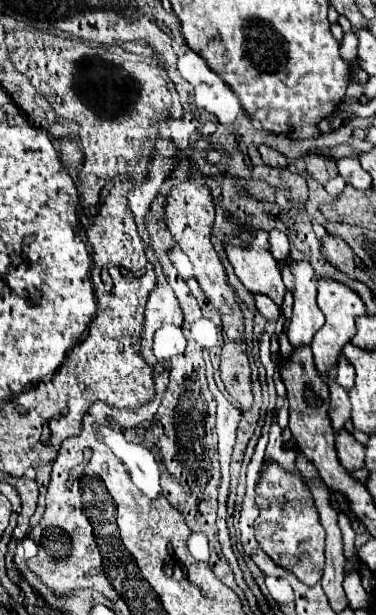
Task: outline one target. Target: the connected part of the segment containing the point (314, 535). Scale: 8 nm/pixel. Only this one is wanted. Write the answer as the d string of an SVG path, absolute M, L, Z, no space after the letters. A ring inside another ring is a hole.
M276 461L262 465L260 473L262 477L256 483L256 505L260 509L260 515L254 521L256 541L276 565L292 571L302 583L316 585L322 577L324 543L322 523L314 507L314 497L300 477L292 475Z

